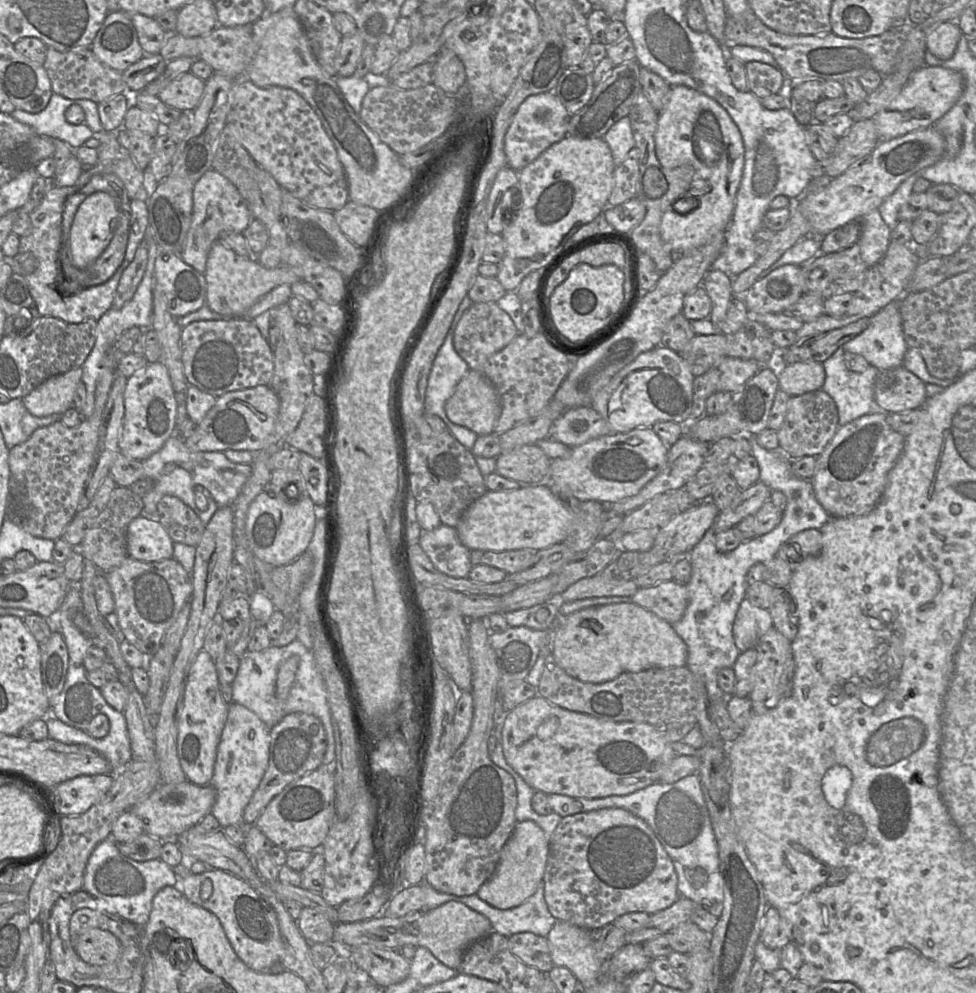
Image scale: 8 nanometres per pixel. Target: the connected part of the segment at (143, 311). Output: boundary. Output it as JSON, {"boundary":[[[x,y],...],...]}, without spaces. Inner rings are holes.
{"boundary":[[[147,230],[145,232],[146,245],[148,249],[147,266],[142,280],[140,281],[134,295],[130,300],[124,303],[119,309],[108,309],[98,320],[96,326],[96,340],[95,344],[86,358],[85,362],[81,366],[82,368],[82,383],[86,388],[86,402],[82,409],[77,409],[83,418],[89,418],[94,412],[95,405],[95,389],[96,380],[102,367],[102,360],[105,354],[114,347],[114,340],[117,336],[120,336],[125,330],[130,327],[138,326],[141,329],[152,328],[152,313],[153,313],[153,272],[154,263],[159,249],[155,242],[148,238]]]}

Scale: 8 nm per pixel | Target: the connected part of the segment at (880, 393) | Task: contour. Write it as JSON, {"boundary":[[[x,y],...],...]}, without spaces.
{"boundary":[[[904,366],[879,370],[874,396],[879,410],[892,413],[919,409],[927,399],[925,383]]]}

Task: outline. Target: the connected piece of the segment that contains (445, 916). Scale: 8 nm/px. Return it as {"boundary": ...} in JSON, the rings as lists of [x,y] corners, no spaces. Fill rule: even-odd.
{"boundary":[[[449,901],[435,909],[421,910],[403,917],[394,918],[380,914],[370,920],[335,924],[332,944],[336,945],[338,947],[338,951],[341,953],[346,953],[346,950],[349,948],[363,944],[373,945],[380,949],[393,950],[401,949],[405,945],[425,947],[429,949],[435,958],[437,958],[441,963],[457,971],[468,947],[473,942],[489,934],[491,931],[493,930],[487,917],[470,909],[463,903]]]}

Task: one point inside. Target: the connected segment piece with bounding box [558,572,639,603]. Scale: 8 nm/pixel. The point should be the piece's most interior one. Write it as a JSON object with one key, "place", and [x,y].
{"place":[597,586]}

